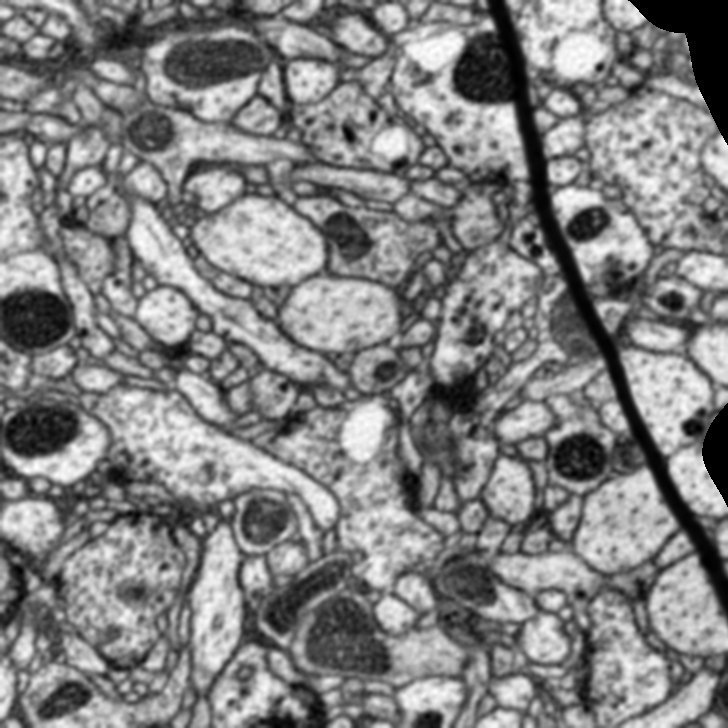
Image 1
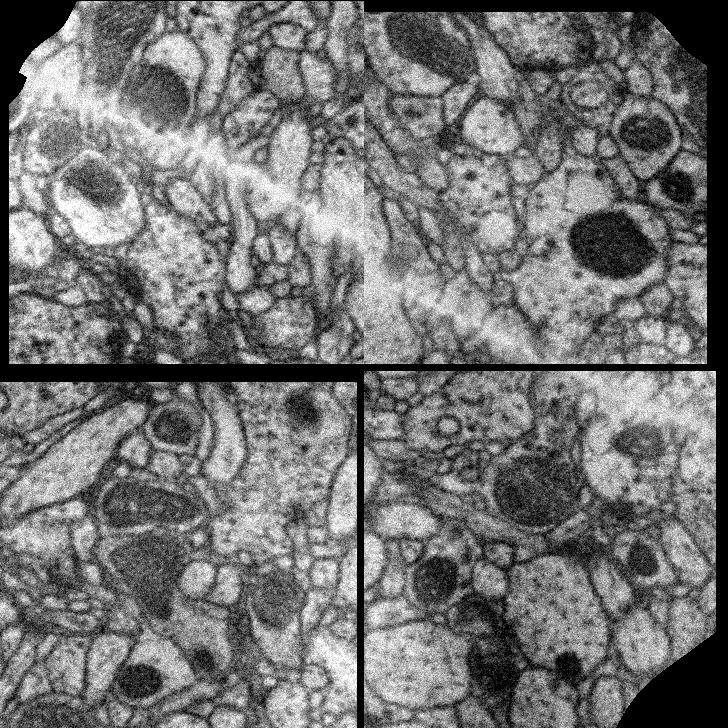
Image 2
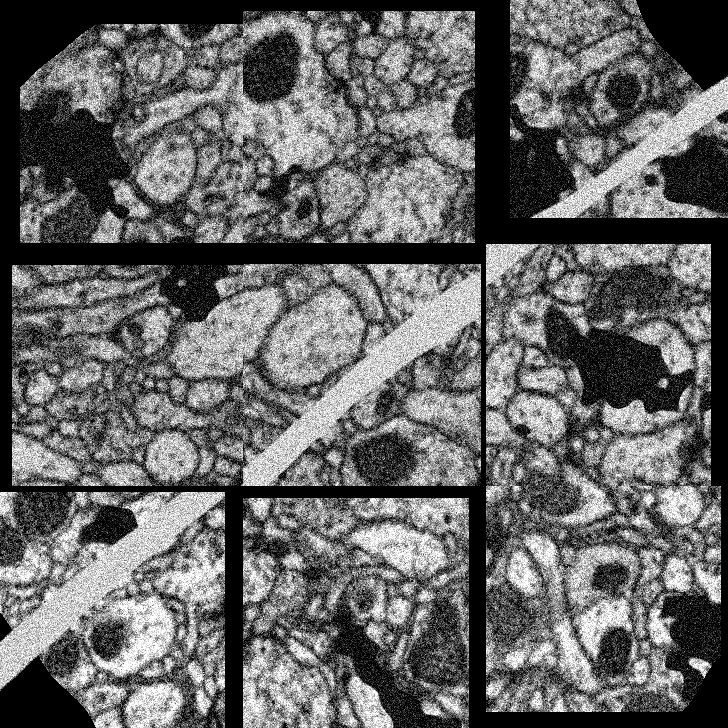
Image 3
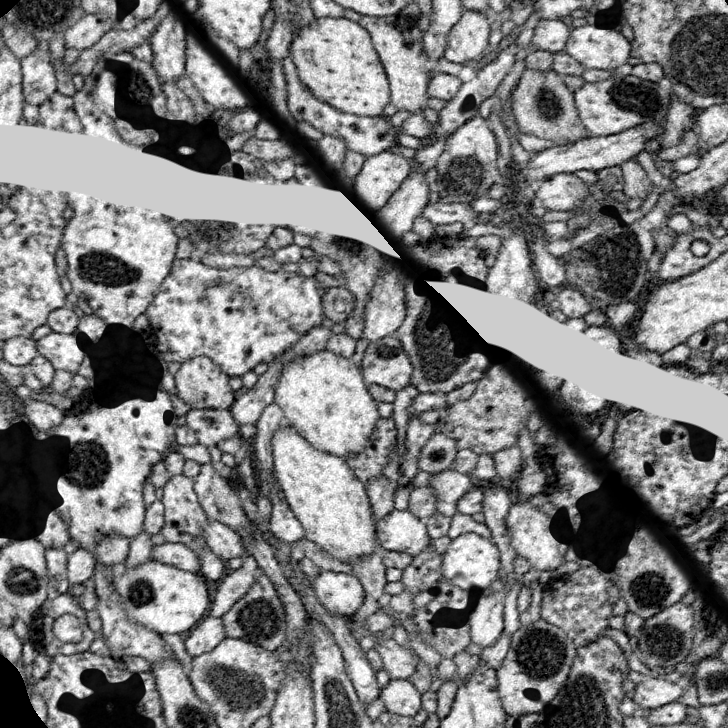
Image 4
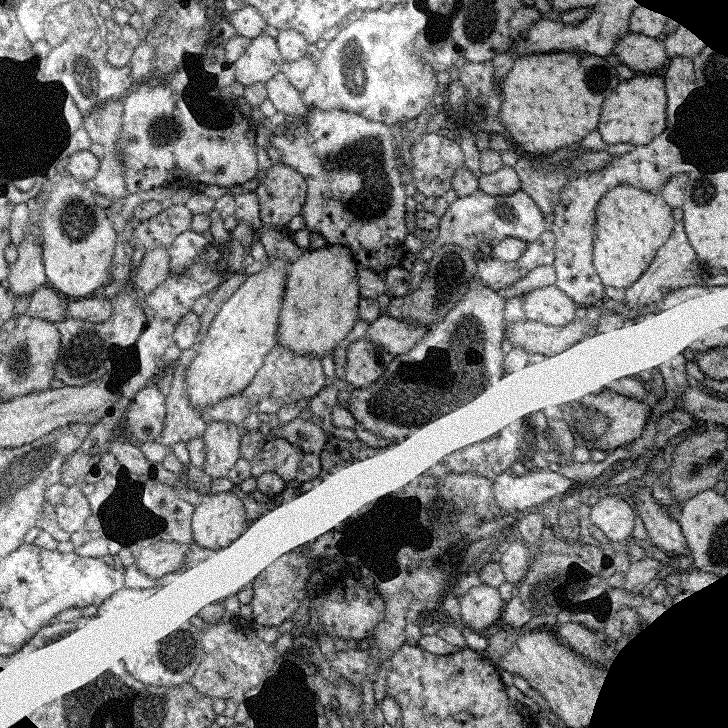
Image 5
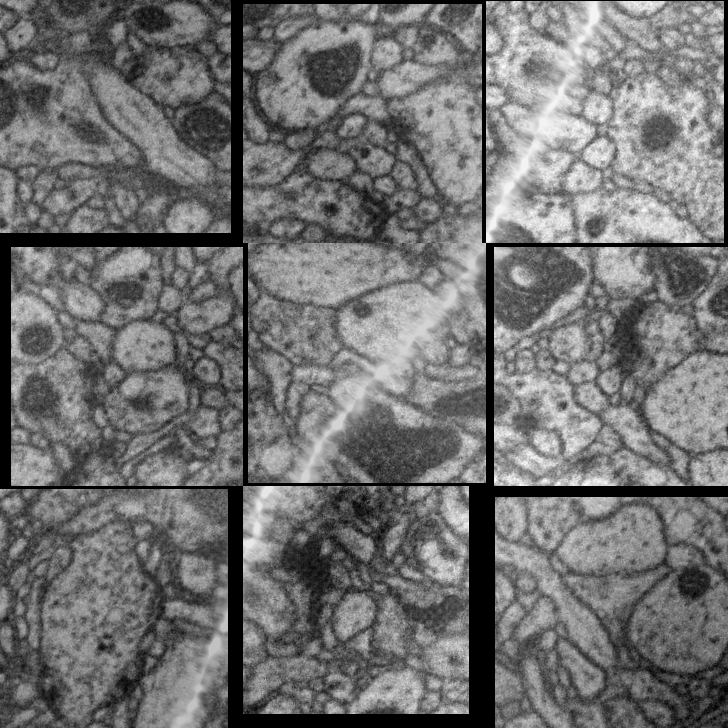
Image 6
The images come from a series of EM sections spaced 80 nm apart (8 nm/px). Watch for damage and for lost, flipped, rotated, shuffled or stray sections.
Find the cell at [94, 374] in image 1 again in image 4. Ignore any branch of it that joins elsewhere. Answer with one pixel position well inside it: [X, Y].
[534, 537]

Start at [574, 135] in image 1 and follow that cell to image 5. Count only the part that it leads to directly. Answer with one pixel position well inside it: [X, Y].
[263, 59]

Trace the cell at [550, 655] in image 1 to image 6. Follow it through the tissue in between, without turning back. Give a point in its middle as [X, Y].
[588, 680]

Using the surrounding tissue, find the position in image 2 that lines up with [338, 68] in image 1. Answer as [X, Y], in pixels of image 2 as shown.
[513, 138]

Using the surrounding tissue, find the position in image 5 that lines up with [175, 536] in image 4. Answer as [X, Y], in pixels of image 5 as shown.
[134, 236]

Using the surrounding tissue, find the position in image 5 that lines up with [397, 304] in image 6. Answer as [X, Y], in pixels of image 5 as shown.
[309, 280]

